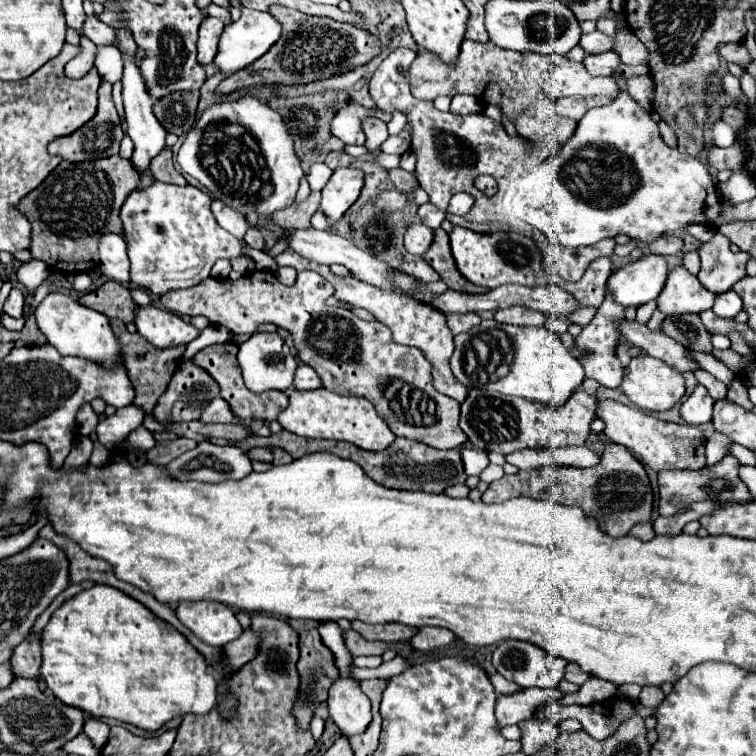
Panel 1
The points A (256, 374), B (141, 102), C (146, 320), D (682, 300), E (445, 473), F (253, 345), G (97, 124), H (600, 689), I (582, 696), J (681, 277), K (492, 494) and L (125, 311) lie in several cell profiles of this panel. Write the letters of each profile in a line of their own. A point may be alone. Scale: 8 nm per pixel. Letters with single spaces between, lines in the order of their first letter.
A F
B
C
D J
E
G
H I
K
L

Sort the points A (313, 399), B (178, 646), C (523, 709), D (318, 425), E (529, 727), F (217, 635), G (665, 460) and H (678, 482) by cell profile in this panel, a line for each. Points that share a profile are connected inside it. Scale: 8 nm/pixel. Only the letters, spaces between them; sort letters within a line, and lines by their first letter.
A D
B
C
E
F
G
H

